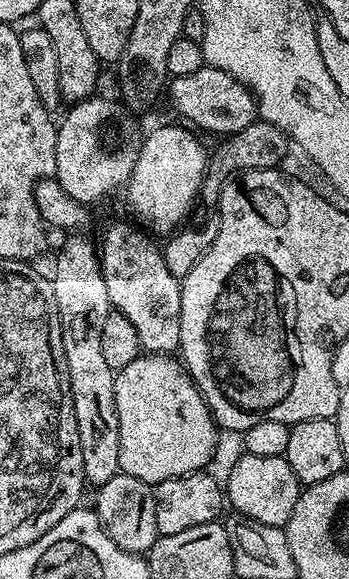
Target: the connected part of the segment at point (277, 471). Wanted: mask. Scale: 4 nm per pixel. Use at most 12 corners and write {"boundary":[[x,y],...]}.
{"boundary":[[242,454],[227,503],[284,528],[303,490],[284,455]]}

